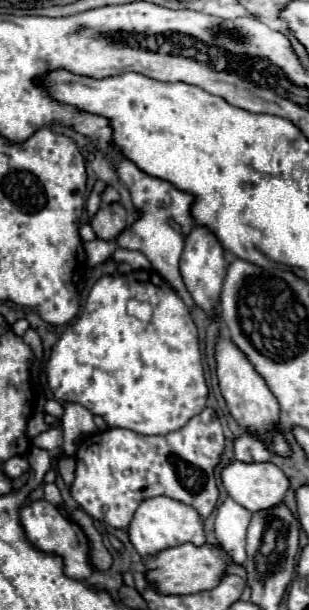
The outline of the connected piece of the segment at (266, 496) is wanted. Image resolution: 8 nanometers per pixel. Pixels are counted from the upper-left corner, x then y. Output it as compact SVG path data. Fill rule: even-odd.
M233 460L221 472L221 482L227 494L249 512L271 508L283 502L287 478L271 462L239 462Z

